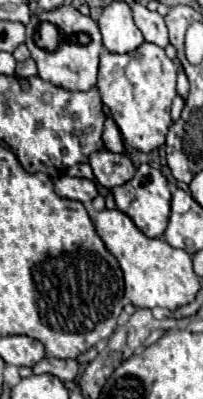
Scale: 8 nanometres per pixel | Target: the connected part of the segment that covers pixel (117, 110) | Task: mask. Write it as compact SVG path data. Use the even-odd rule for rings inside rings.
M144 42L128 54L104 52L100 56L96 86L128 146L140 152L152 152L164 144L166 132L172 124L170 106L176 96L176 72L176 64L164 54L164 50L150 42Z

